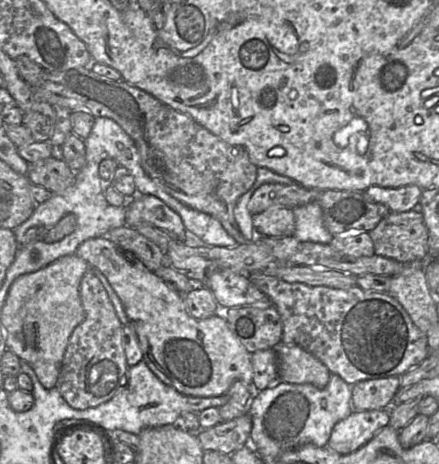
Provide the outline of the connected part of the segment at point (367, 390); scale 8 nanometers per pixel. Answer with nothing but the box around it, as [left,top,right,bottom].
[351,376,400,410]

